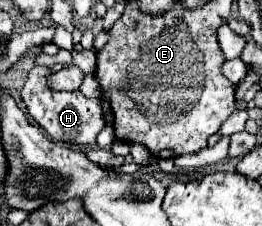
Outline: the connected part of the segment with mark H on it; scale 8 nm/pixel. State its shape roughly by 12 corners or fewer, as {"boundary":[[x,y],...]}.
{"boundary":[[31,69],[23,101],[55,141],[95,145],[99,99],[51,91]]}

